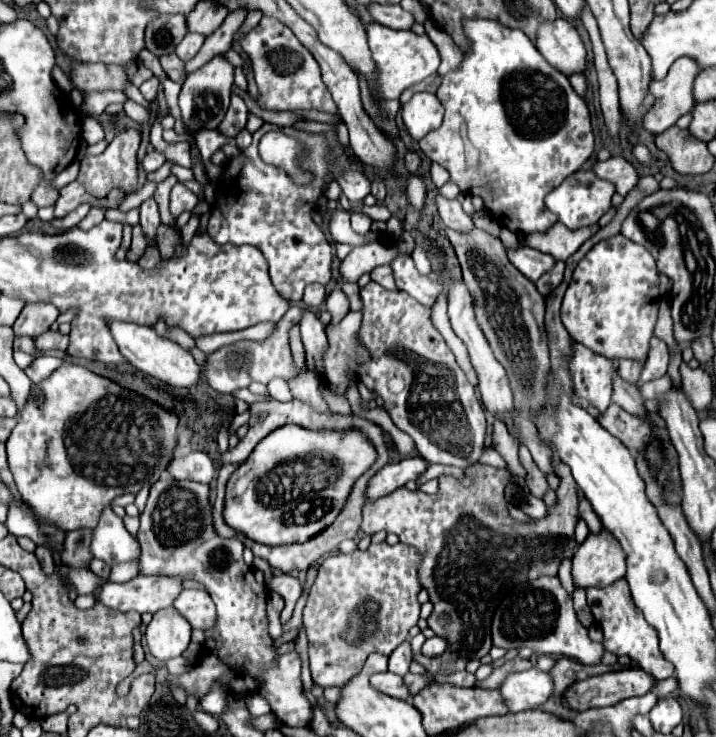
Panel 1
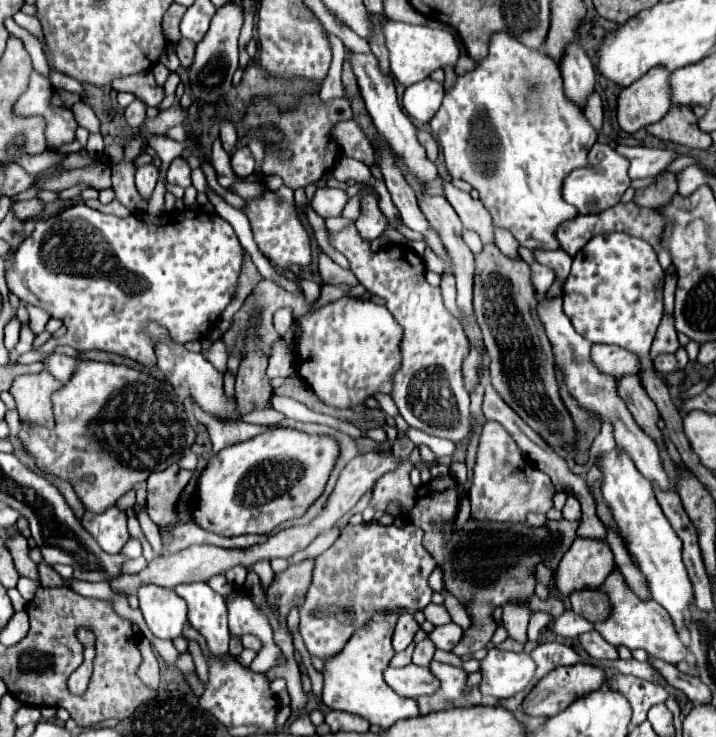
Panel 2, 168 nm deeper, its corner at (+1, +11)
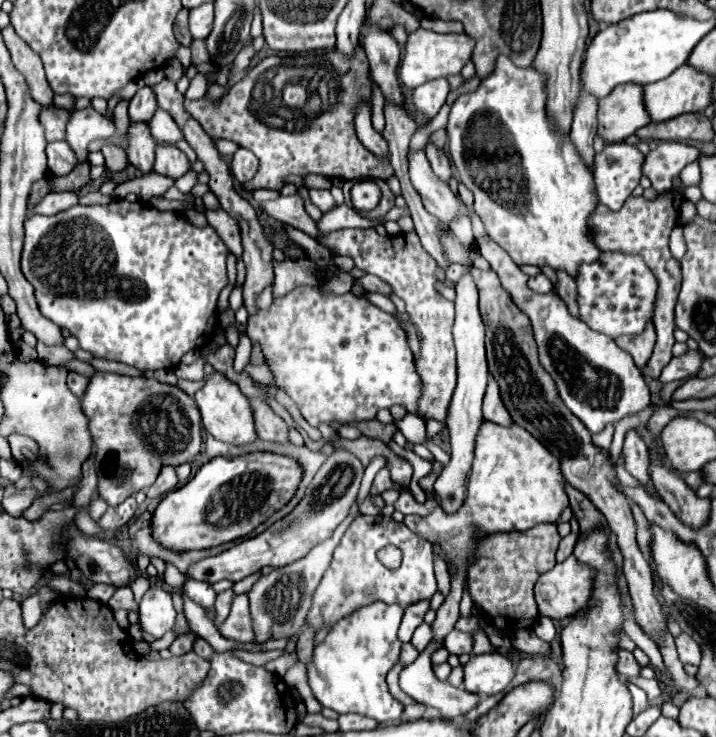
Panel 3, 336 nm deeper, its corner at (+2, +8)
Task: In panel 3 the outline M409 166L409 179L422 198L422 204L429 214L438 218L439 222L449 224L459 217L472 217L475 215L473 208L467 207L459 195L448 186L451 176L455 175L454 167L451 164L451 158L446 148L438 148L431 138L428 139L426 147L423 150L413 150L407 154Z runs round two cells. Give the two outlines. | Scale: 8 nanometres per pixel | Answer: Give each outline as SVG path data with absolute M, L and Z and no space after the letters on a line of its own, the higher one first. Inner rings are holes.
M429 138L423 151L425 151L428 162L430 162L437 178L442 179L442 181L448 184L451 176L455 175L455 171L454 167L452 167L447 149L438 148L431 138Z
M413 150L407 154L409 179L422 198L422 204L429 214L439 222L449 224L459 217L472 217L473 208L467 207L459 195L442 179L434 174L430 162L423 150Z

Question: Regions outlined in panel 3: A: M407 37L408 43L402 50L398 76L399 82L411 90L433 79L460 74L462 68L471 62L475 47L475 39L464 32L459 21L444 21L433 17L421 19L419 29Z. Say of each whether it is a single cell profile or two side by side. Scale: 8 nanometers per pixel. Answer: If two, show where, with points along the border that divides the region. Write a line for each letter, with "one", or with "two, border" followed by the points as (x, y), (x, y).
A: two, border (420, 27), (443, 33), (463, 32)

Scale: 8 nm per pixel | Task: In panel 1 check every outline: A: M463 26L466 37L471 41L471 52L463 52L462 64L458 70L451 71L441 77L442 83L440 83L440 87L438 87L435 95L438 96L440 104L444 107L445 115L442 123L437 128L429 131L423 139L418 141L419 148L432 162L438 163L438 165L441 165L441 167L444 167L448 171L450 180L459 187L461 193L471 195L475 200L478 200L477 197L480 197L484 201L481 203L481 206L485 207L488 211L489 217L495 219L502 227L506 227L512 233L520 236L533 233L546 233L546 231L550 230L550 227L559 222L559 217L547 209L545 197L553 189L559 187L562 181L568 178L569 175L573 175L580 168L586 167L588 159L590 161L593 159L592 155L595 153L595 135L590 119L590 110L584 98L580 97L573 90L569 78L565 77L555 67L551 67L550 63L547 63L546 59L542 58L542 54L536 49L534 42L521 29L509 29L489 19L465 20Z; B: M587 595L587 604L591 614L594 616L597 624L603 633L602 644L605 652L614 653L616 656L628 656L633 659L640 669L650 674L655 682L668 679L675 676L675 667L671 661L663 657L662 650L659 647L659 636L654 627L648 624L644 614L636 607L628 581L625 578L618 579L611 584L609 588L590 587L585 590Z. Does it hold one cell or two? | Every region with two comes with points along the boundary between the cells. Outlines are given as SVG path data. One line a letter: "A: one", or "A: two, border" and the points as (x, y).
A: one
B: one

